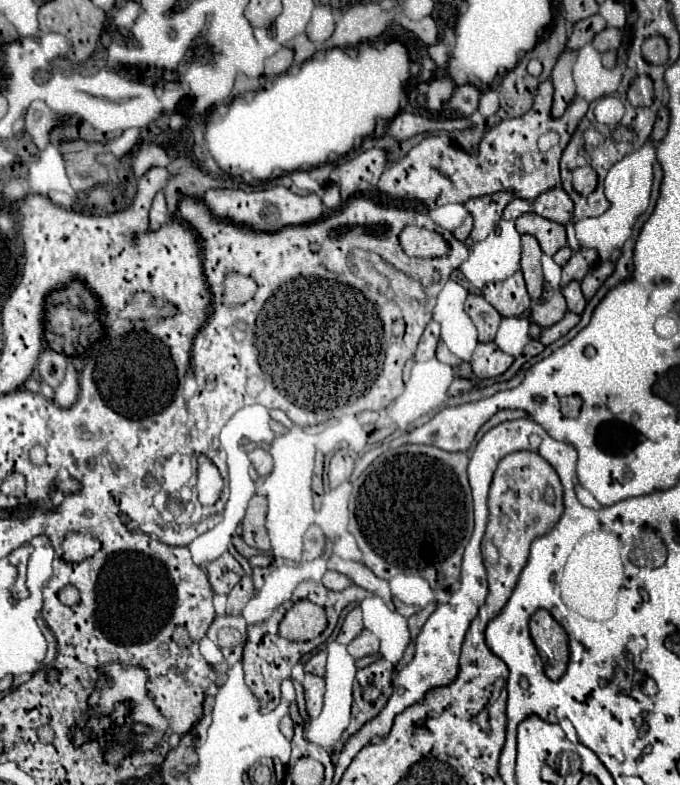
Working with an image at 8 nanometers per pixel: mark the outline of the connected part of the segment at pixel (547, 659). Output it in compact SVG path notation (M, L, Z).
M538 610L530 618L530 636L544 662L550 680L558 680L568 664L568 636L548 610Z

